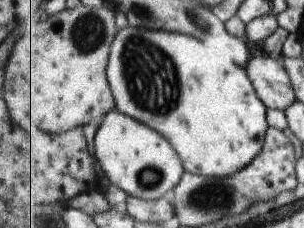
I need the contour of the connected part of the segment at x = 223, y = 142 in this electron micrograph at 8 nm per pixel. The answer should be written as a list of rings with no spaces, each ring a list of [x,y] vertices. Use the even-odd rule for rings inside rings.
[[[129,25],[116,32],[107,78],[116,100],[116,109],[148,124],[175,147],[189,172],[224,179],[246,168],[260,152],[266,141],[268,126],[267,105],[255,90],[246,67],[236,61],[220,61],[208,55],[206,45],[192,34],[170,30],[154,31]]]

